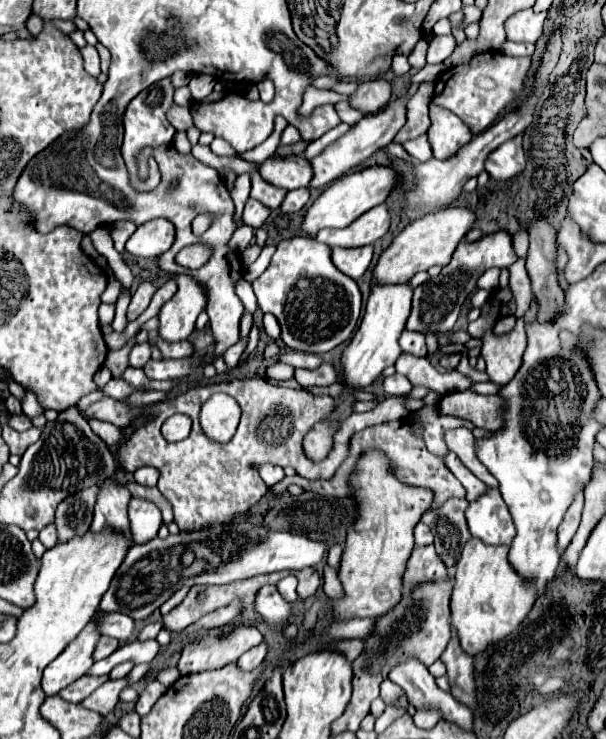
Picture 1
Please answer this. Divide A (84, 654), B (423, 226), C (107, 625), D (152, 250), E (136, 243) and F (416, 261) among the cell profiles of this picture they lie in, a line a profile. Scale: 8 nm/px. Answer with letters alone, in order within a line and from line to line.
A
B F
C
D E

